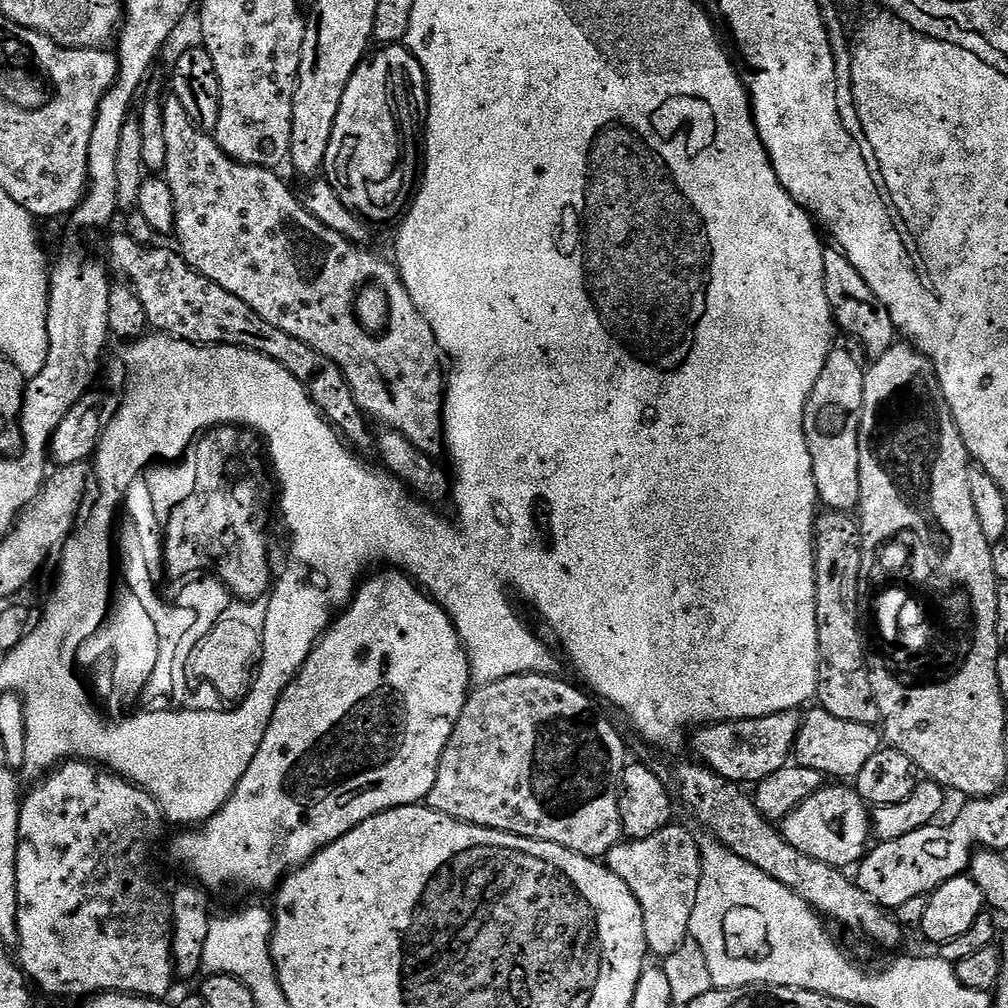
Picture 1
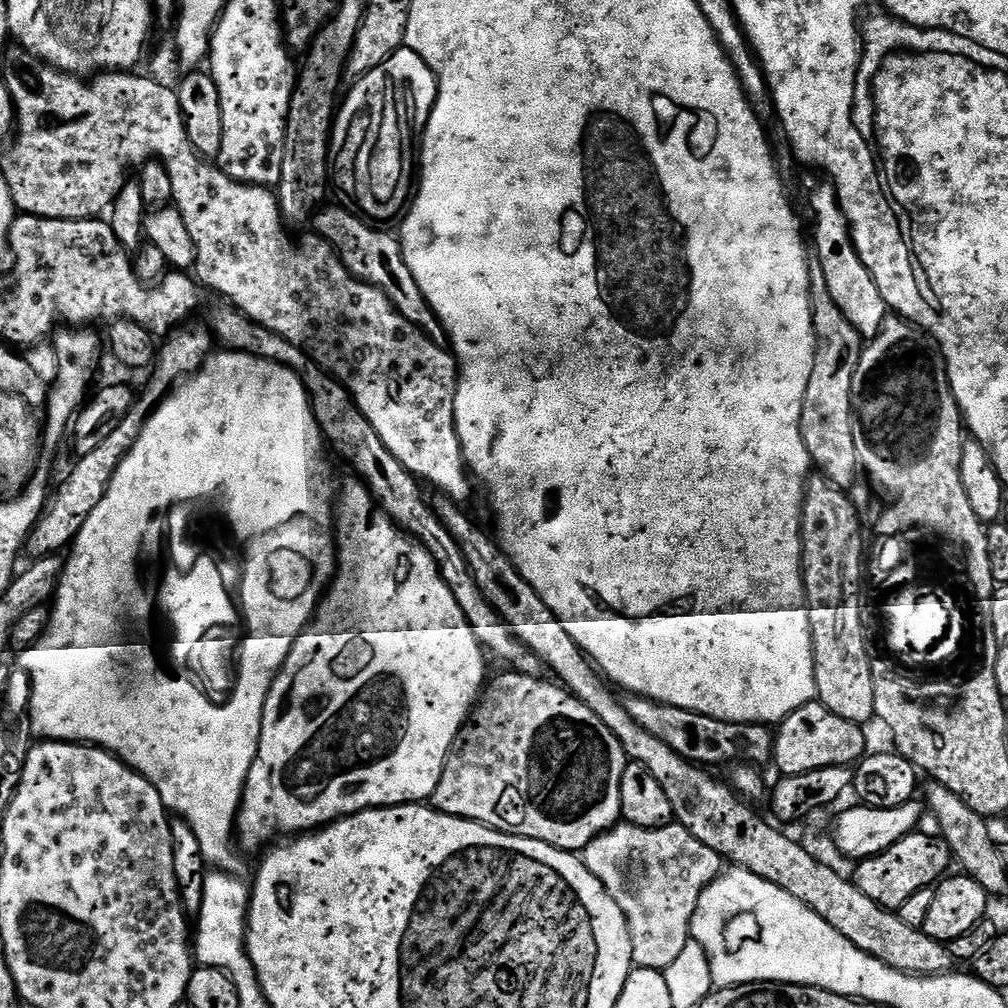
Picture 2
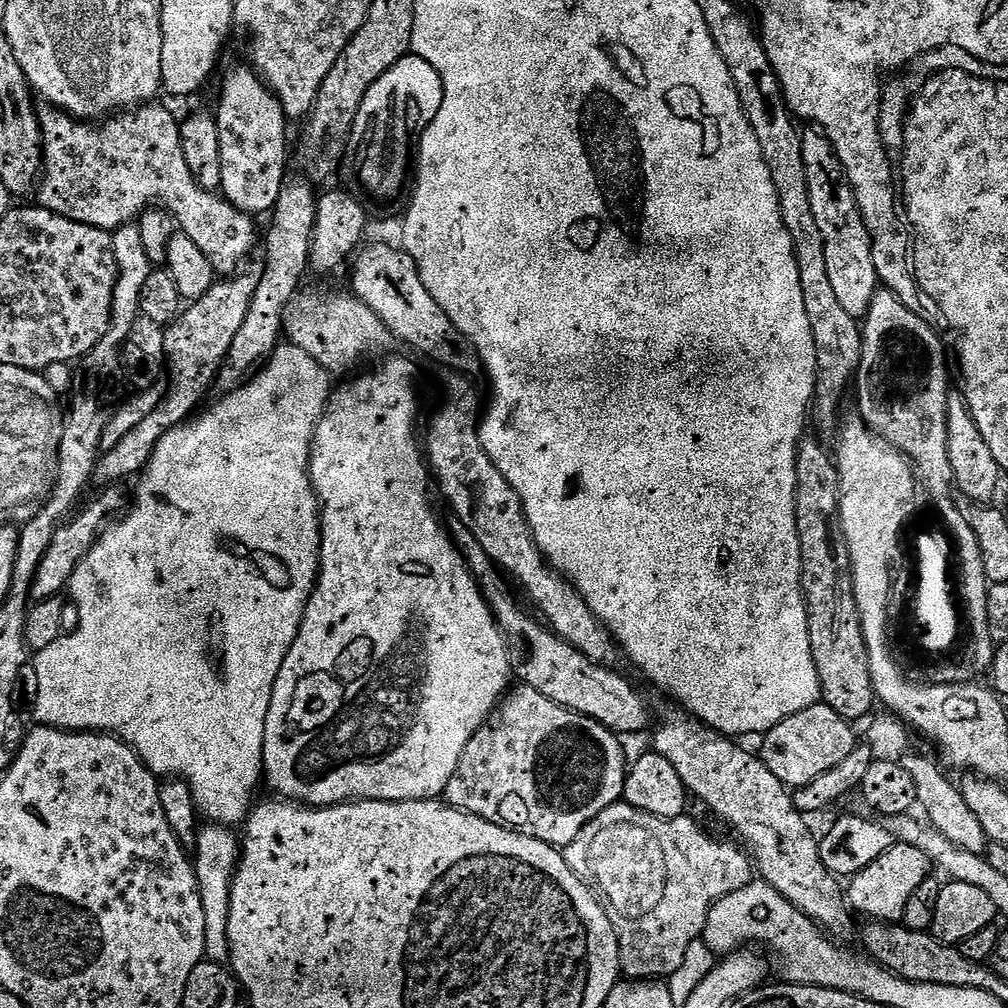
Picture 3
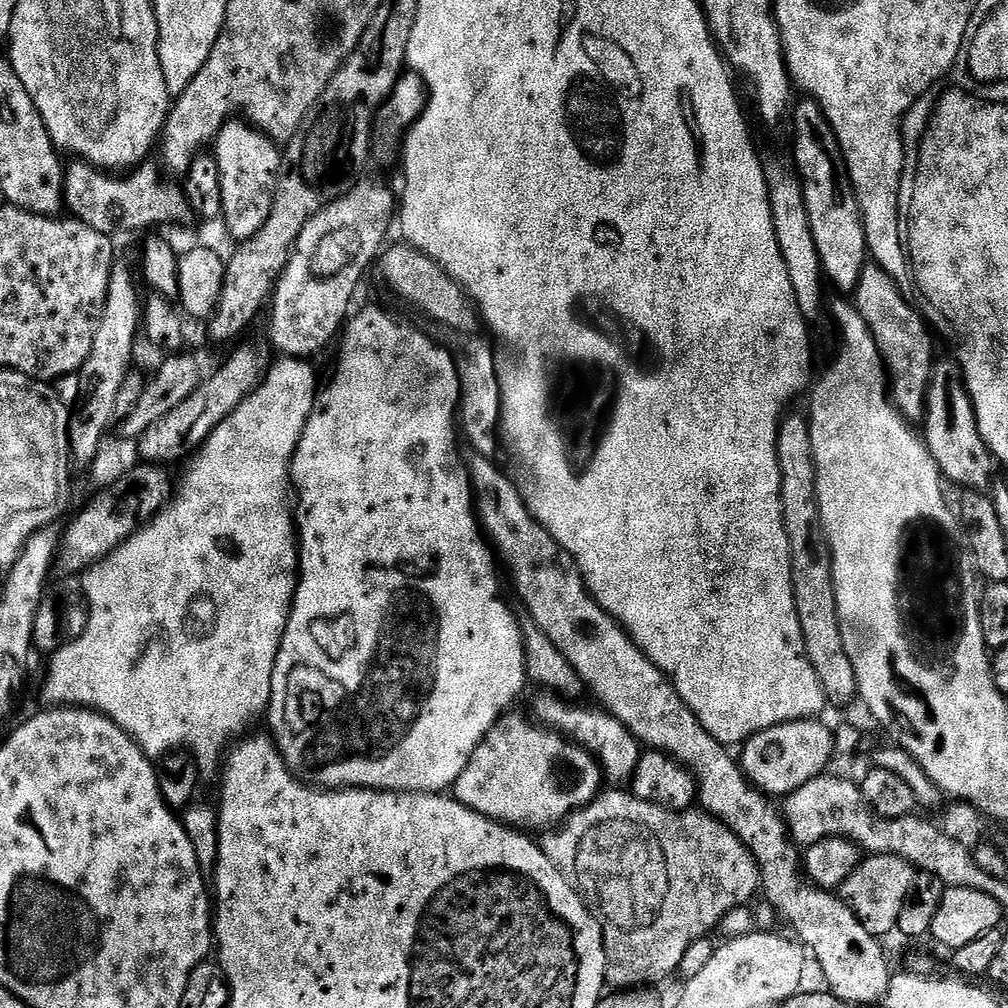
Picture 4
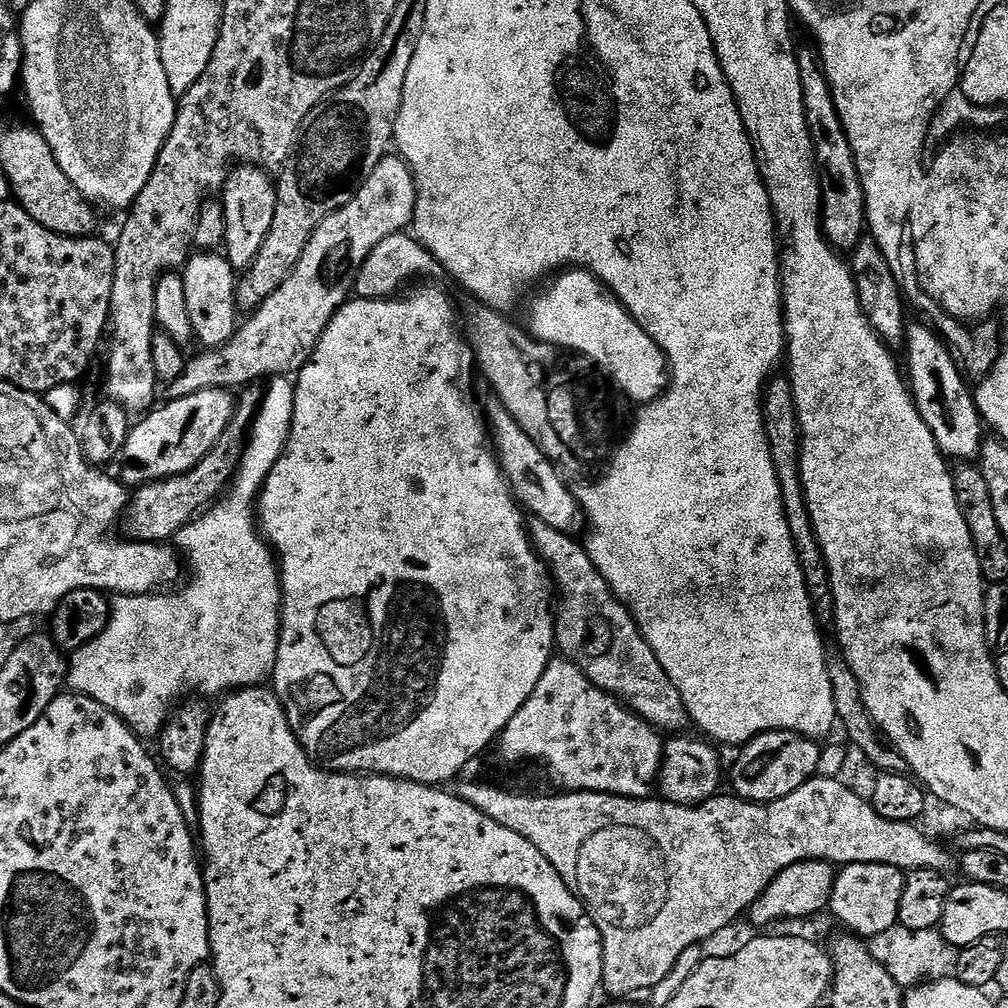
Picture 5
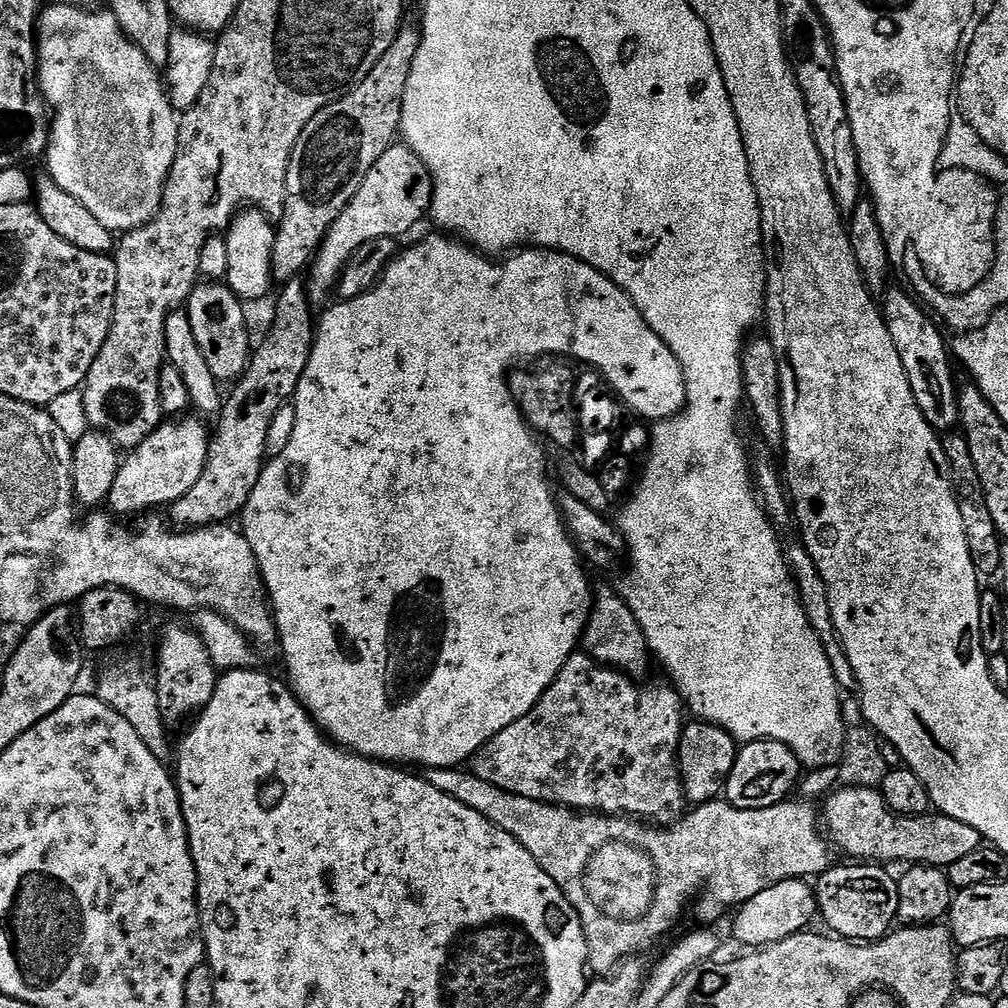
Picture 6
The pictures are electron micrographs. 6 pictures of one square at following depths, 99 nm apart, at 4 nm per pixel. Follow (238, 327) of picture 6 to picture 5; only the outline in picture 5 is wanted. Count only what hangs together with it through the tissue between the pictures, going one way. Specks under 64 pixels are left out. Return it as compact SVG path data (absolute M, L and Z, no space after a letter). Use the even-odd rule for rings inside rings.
M197 251L189 255L182 268L186 288L186 307L190 309L192 335L201 340L205 349L216 348L224 344L236 332L238 327L238 309L236 307L237 273L229 262L227 255L219 251Z

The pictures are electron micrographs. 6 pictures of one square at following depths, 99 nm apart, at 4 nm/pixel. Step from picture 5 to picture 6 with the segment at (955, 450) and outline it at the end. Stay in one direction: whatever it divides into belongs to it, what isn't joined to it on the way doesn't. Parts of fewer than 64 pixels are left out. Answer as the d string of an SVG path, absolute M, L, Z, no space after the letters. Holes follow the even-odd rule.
M889 287L882 299L882 315L890 330L890 338L894 338L894 346L898 346L898 358L902 358L902 366L908 375L910 390L914 390L918 410L922 410L926 422L937 433L951 433L960 422L960 398L958 383L952 378L948 348L944 345L943 334L940 333L941 325L900 288Z

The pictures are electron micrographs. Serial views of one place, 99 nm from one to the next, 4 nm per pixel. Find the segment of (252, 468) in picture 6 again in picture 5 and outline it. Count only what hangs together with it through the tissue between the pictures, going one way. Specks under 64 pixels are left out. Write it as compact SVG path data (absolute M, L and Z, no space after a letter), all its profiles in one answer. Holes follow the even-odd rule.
M248 386L239 393L240 400L238 396L222 438L218 438L210 454L206 454L206 458L202 458L198 466L168 480L152 480L148 484L139 485L131 493L126 509L127 539L146 544L171 541L189 522L207 512L224 495L240 467L240 455L244 452L246 437L257 412L260 411L262 392L258 389L256 386Z

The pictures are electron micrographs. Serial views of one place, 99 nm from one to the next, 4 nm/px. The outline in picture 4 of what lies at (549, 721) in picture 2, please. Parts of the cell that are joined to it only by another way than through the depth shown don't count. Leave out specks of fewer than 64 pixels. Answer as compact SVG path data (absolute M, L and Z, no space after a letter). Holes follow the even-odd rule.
M512 710L501 716L482 743L476 747L474 754L470 754L466 770L462 770L462 774L456 779L454 799L488 820L497 821L505 826L515 826L520 830L552 830L563 824L573 812L584 808L600 795L600 762L582 745L569 740L563 732L553 732L551 728L545 728L535 719L527 720L522 713L516 711Z

